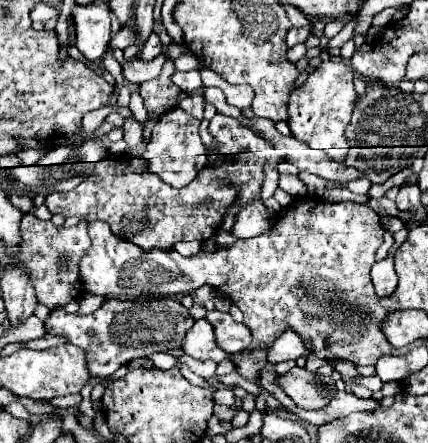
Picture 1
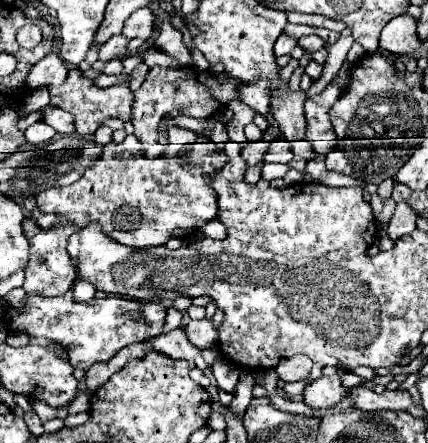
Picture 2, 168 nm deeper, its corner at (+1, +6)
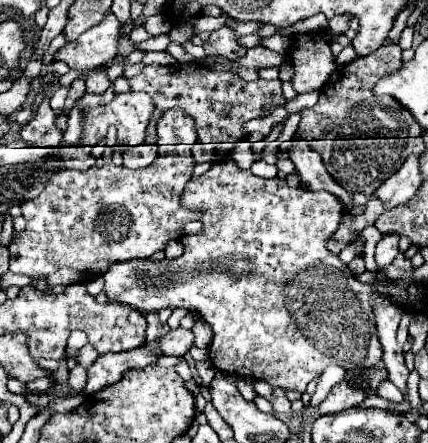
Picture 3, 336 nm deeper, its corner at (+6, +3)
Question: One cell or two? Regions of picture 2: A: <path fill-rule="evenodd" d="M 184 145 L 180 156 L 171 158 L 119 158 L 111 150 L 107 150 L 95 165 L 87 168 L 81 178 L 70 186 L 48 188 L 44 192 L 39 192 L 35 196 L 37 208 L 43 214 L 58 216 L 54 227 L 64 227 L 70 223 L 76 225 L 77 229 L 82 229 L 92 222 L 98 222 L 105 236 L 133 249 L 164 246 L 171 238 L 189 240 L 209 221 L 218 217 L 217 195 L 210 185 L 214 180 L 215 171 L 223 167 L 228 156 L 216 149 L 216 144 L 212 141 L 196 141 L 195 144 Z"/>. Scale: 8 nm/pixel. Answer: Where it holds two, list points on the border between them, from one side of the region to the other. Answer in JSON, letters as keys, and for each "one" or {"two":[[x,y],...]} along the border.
{"A":"one"}

